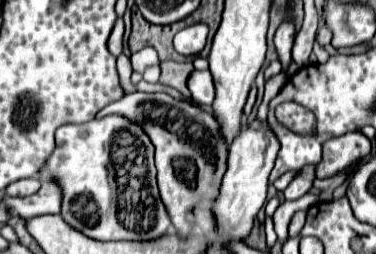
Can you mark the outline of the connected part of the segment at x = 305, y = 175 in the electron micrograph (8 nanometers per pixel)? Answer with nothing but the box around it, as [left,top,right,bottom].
[282,165,314,201]

